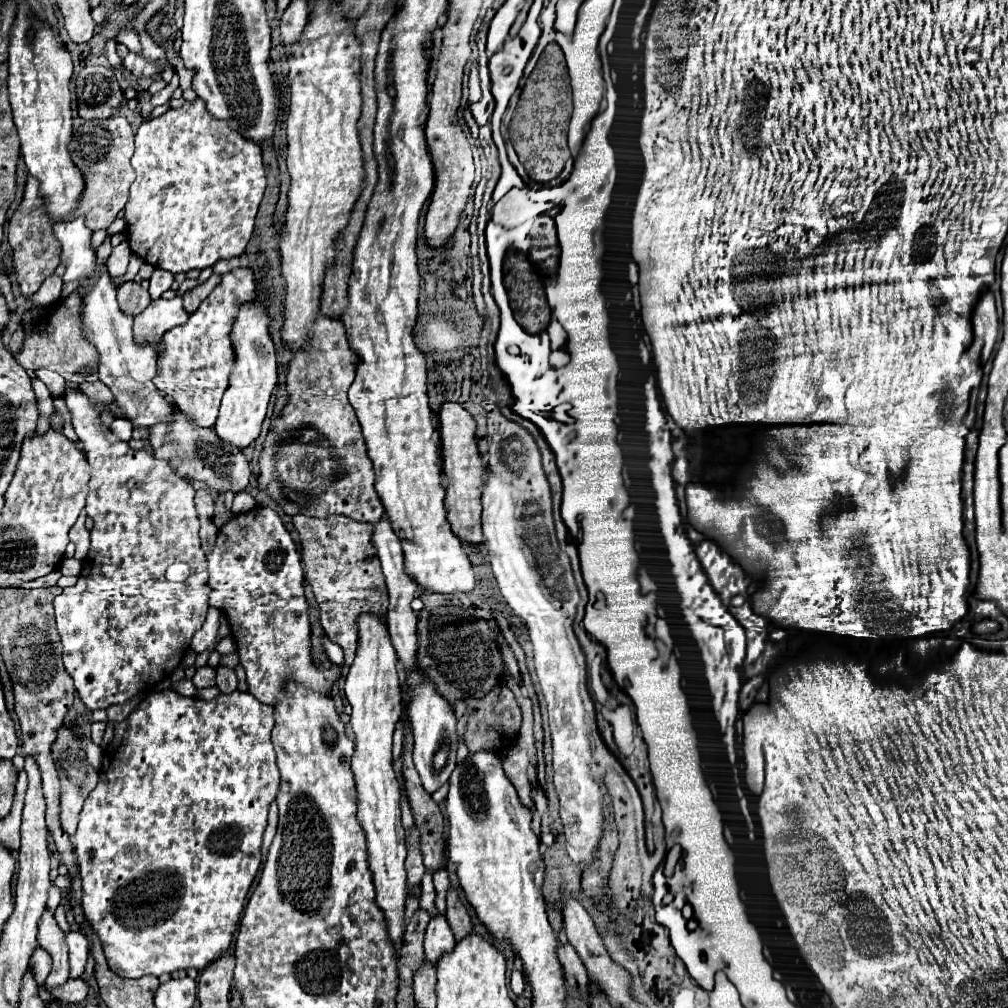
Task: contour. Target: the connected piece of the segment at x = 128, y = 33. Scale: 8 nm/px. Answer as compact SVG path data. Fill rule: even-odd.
M121 28L121 30L117 32L117 38L115 38L115 40L121 42L121 44L125 44L131 52L139 52L139 50L141 50L139 36L137 36L135 30L131 30L131 28Z

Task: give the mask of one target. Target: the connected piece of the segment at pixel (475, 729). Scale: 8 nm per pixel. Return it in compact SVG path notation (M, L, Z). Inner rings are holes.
M499 682L485 698L481 700L467 700L467 708L473 708L475 712L469 716L467 730L465 730L465 742L469 752L477 752L483 748L499 750L499 736L517 736L521 726L521 710L513 696L513 692L507 688L505 682Z

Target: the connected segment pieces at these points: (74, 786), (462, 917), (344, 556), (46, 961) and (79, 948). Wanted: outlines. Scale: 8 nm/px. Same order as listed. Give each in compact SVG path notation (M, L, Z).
M63 724L57 732L57 740L53 744L53 760L57 764L57 772L61 780L61 826L69 836L73 836L77 830L83 802L89 796L89 792L95 788L95 784L99 782L99 774L83 756L83 750L79 748L79 742L75 740L75 736L71 736L71 728L67 728L67 724Z
M451 888L447 892L447 912L445 912L449 926L455 932L455 938L461 940L463 936L467 936L467 932L471 932L471 918L463 906L463 902L459 900L459 894L455 888Z
M299 514L293 518L293 526L301 534L303 572L319 604L321 626L327 636L343 648L345 666L351 666L359 638L357 618L365 612L373 612L375 616L385 618L389 606L379 558L375 548L371 548L373 524L357 522L337 514L331 518L311 518Z
M37 948L31 956L31 962L29 962L31 970L33 970L33 976L37 980L37 984L45 984L45 978L49 976L51 972L51 956L43 950L43 948Z
M69 930L65 934L65 942L69 948L69 966L71 966L71 978L79 978L83 974L87 954L89 954L89 944L87 938L79 930Z

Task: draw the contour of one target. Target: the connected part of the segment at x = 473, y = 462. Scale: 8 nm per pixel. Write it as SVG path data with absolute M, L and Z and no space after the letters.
M443 404L439 414L441 420L441 444L443 444L443 472L447 476L447 512L449 522L461 540L471 544L483 542L481 534L481 488L483 464L475 440L475 420L459 404Z

